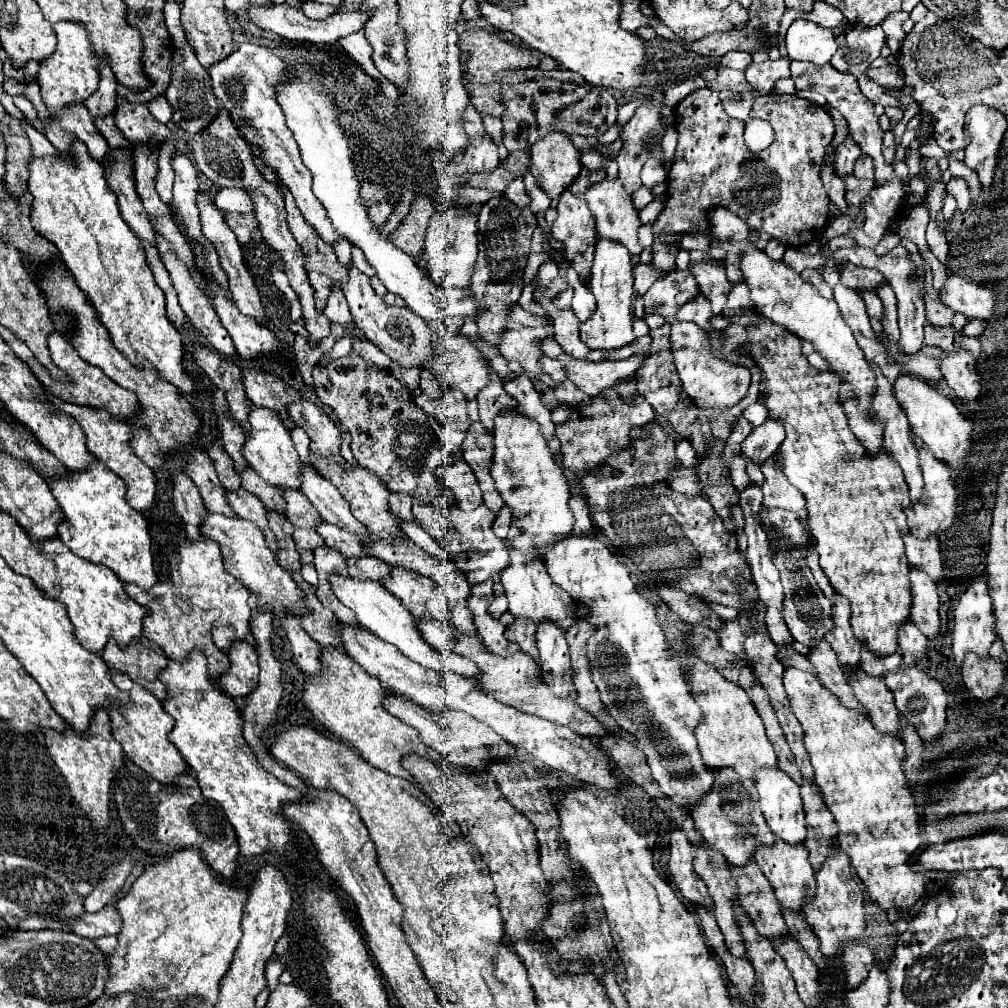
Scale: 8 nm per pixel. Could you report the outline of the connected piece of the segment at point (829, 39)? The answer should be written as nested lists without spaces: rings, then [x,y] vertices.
[[[797,19],[787,29],[787,53],[797,61],[811,61],[815,65],[829,63],[837,51],[833,31],[813,21]]]

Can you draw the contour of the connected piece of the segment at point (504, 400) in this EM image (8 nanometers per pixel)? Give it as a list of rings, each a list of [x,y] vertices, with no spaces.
[[[490,366],[492,374],[491,383],[487,383],[481,391],[481,395],[477,397],[477,403],[479,403],[479,419],[483,423],[483,427],[487,431],[493,429],[493,419],[497,415],[499,409],[503,409],[505,405],[507,407],[515,407],[515,401],[505,393],[501,381],[497,376],[496,371]]]

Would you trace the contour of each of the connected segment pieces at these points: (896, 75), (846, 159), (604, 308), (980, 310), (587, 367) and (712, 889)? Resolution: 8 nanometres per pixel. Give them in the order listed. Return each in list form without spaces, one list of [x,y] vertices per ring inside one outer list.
[[[885,65],[879,69],[871,69],[871,79],[879,83],[881,87],[893,89],[893,87],[903,87],[903,77],[895,65]]]
[[[845,141],[835,149],[835,171],[839,175],[849,175],[853,171],[855,159],[861,155],[861,149],[853,141]]]
[[[597,237],[595,241],[595,263],[591,269],[591,293],[597,299],[597,309],[591,319],[581,323],[581,339],[591,349],[613,349],[635,339],[631,331],[631,303],[635,297],[633,289],[633,265],[629,259],[629,251],[621,247],[621,243],[613,243],[613,239]]]
[[[947,275],[943,289],[939,291],[939,299],[945,305],[951,305],[953,311],[963,313],[967,317],[989,319],[995,311],[995,299],[989,289],[977,285],[973,281],[965,281],[959,275]]]
[[[643,349],[637,355],[629,359],[621,359],[621,361],[572,360],[565,363],[565,371],[567,371],[569,381],[573,381],[579,391],[595,397],[603,393],[607,387],[613,387],[617,379],[623,379],[635,373],[643,365],[647,351],[649,349]]]
[[[707,843],[695,845],[695,871],[705,881],[709,895],[713,899],[713,913],[717,917],[717,923],[725,935],[725,943],[733,955],[745,955],[743,937],[739,933],[735,919],[735,911],[731,909],[731,901],[737,901],[735,881],[731,879],[725,857],[721,851],[709,847]]]

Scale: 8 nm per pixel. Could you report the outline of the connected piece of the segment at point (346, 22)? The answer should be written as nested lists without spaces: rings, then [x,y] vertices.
[[[281,3],[281,5],[265,5],[265,7],[249,7],[247,11],[247,19],[261,27],[263,31],[269,31],[269,33],[275,33],[275,35],[281,35],[289,41],[313,41],[313,43],[335,43],[339,37],[345,37],[349,33],[355,33],[359,31],[365,21],[367,21],[367,13],[359,13],[359,11],[353,11],[353,13],[337,13],[337,15],[331,15],[327,19],[321,19],[321,21],[313,21],[313,19],[307,19],[297,7],[291,7],[287,3]]]

